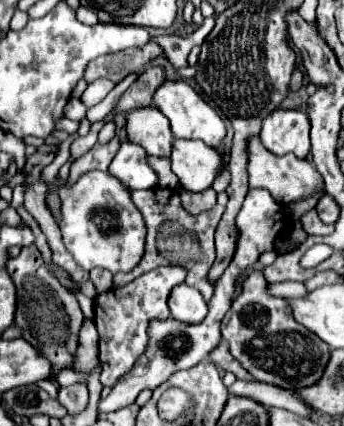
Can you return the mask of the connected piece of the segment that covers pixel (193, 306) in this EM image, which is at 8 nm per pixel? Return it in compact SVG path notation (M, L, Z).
M180 283L172 289L168 305L170 305L172 317L184 323L200 323L208 313L208 305L202 293L186 283Z

